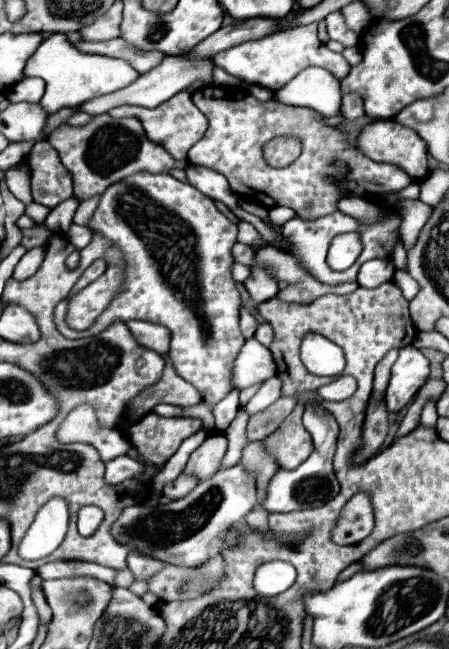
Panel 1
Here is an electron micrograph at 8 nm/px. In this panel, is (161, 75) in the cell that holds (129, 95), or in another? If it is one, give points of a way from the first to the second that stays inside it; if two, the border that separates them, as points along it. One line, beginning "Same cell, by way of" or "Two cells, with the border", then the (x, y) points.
Same cell, by way of (143, 84)

